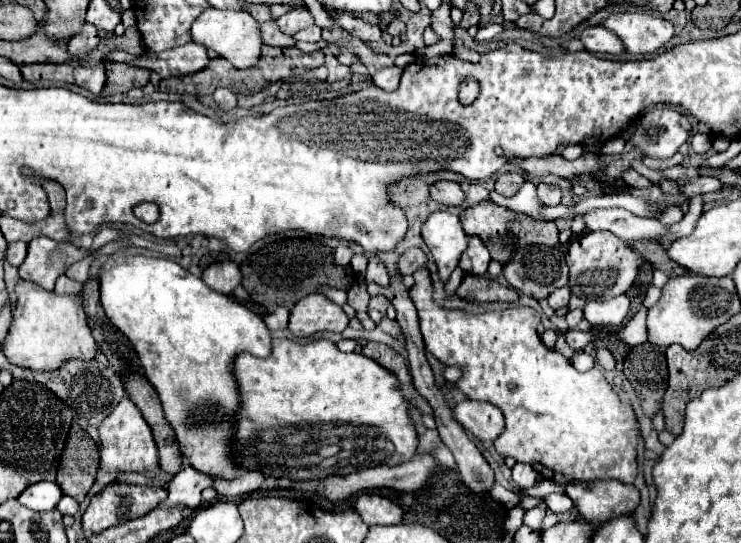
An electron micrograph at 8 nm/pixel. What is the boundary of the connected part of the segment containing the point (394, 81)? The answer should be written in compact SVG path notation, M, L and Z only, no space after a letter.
M396 65L376 69L372 73L372 83L382 87L384 91L394 91L398 87L398 83L400 83L400 73L402 73L402 69L396 67Z

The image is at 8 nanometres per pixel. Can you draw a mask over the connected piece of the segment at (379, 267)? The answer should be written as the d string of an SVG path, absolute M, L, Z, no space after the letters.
M372 257L368 261L368 269L366 269L366 281L372 281L380 287L388 287L390 285L390 277L388 271L384 269L384 263L378 257Z

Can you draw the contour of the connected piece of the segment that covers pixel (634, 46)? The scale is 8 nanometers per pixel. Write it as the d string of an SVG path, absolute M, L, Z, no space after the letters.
M640 11L612 13L602 21L602 27L620 37L626 51L634 55L654 53L674 35L674 27L670 21Z

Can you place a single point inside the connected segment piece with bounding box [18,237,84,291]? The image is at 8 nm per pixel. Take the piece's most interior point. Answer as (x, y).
(47, 259)

